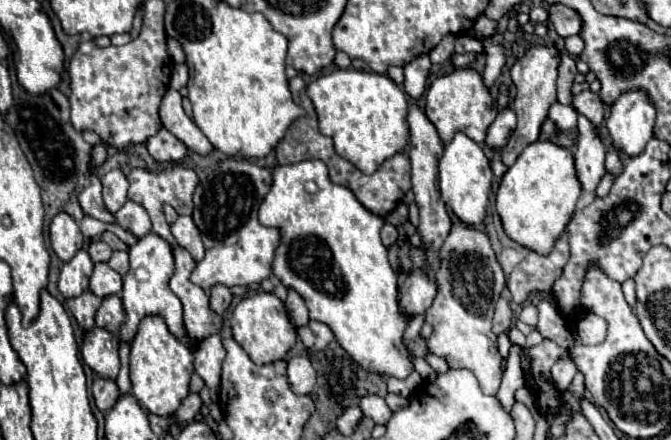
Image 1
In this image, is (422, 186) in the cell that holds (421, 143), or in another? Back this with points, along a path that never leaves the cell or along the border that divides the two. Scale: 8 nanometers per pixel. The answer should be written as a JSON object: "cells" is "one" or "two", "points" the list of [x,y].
{"cells":"one","points":[[427,176]]}

